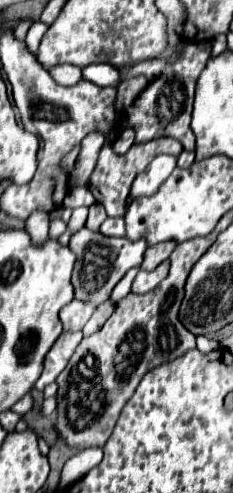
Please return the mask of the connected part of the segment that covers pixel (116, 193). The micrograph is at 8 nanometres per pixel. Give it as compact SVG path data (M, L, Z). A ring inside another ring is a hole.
M170 136L156 138L146 142L146 144L132 144L132 148L126 154L116 154L114 152L114 144L108 142L108 146L102 148L100 158L98 158L98 168L92 173L90 192L94 194L96 202L102 204L106 208L108 217L123 217L126 213L126 200L130 194L130 186L132 180L144 172L144 168L158 156L158 154L170 154L170 156L178 156L184 150L180 142Z

